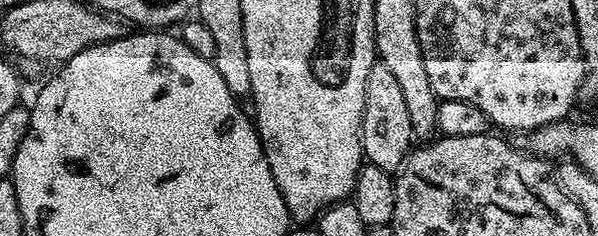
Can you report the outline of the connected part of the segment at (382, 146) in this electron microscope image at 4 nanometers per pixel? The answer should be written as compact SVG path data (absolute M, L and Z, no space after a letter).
M380 61L370 68L370 76L366 80L366 104L360 138L364 142L365 159L371 165L389 172L399 171L414 146L410 115L402 97L402 88L393 73L386 69L386 64Z

